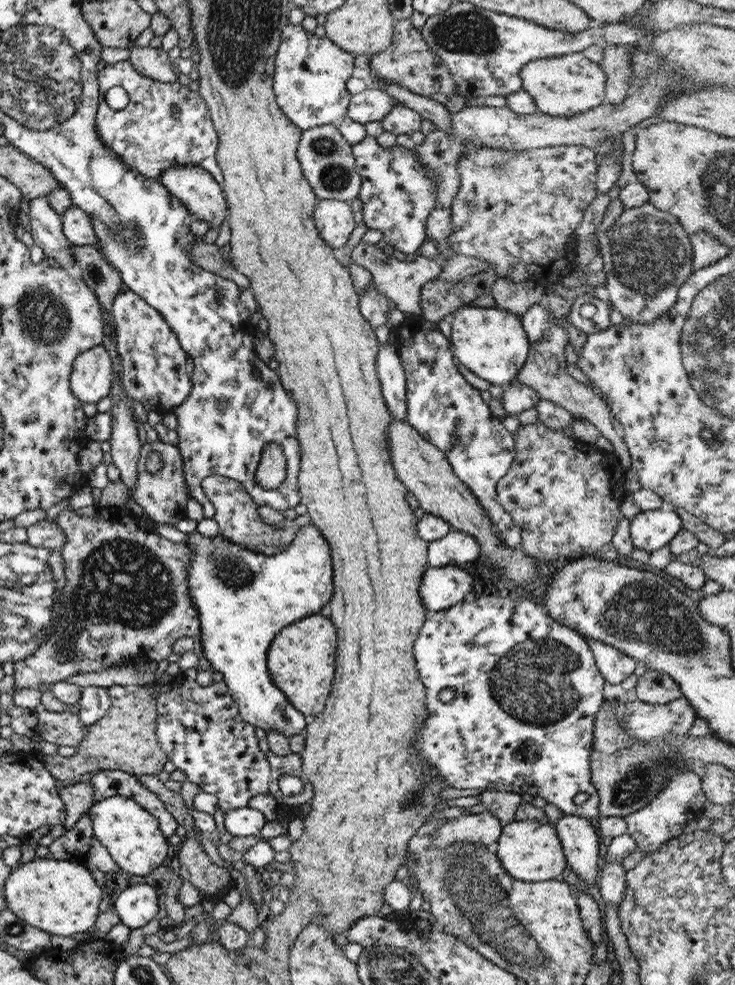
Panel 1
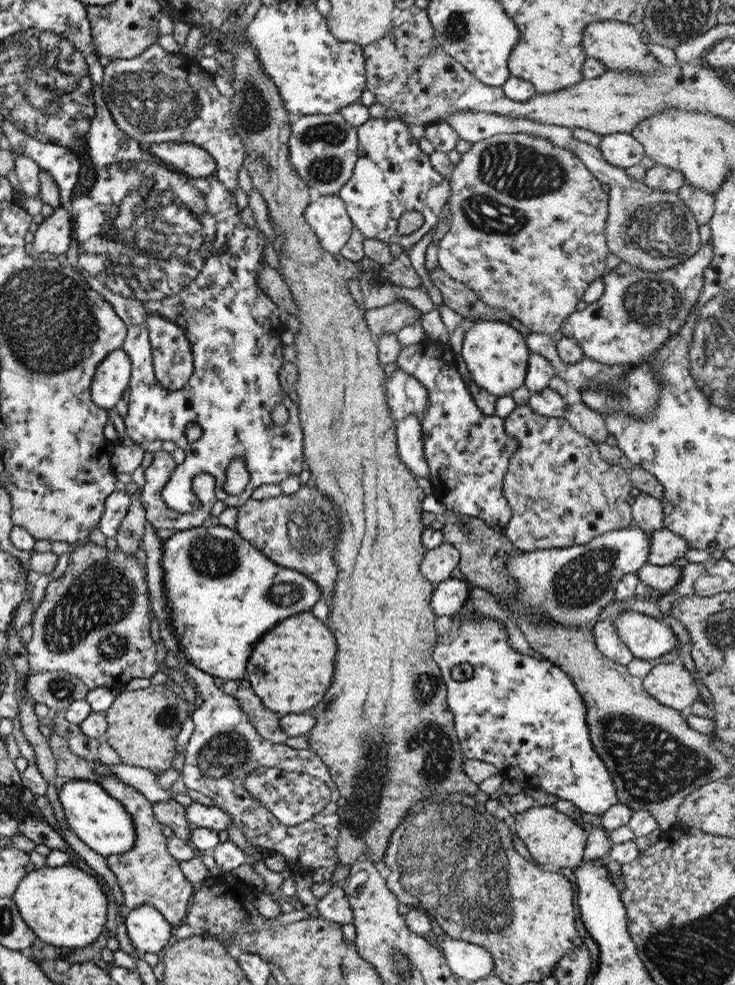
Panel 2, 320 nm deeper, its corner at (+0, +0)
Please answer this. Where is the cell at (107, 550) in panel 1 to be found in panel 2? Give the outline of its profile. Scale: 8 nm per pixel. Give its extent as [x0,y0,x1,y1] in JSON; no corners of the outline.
[26,542,157,689]

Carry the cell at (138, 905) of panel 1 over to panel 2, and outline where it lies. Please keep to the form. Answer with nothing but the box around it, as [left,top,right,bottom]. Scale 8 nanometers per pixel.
[124,904,173,954]

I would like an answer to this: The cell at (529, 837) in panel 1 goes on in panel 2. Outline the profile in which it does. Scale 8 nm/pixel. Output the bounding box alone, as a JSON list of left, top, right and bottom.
[510,805,587,868]

